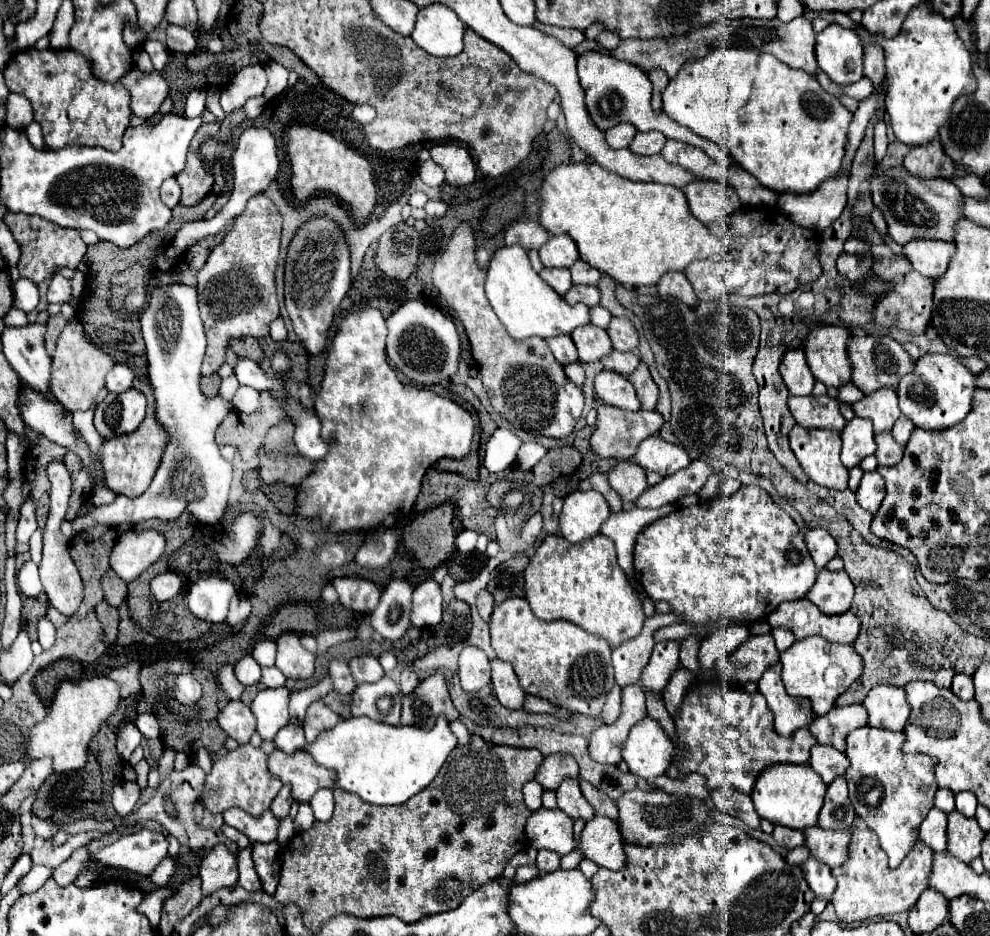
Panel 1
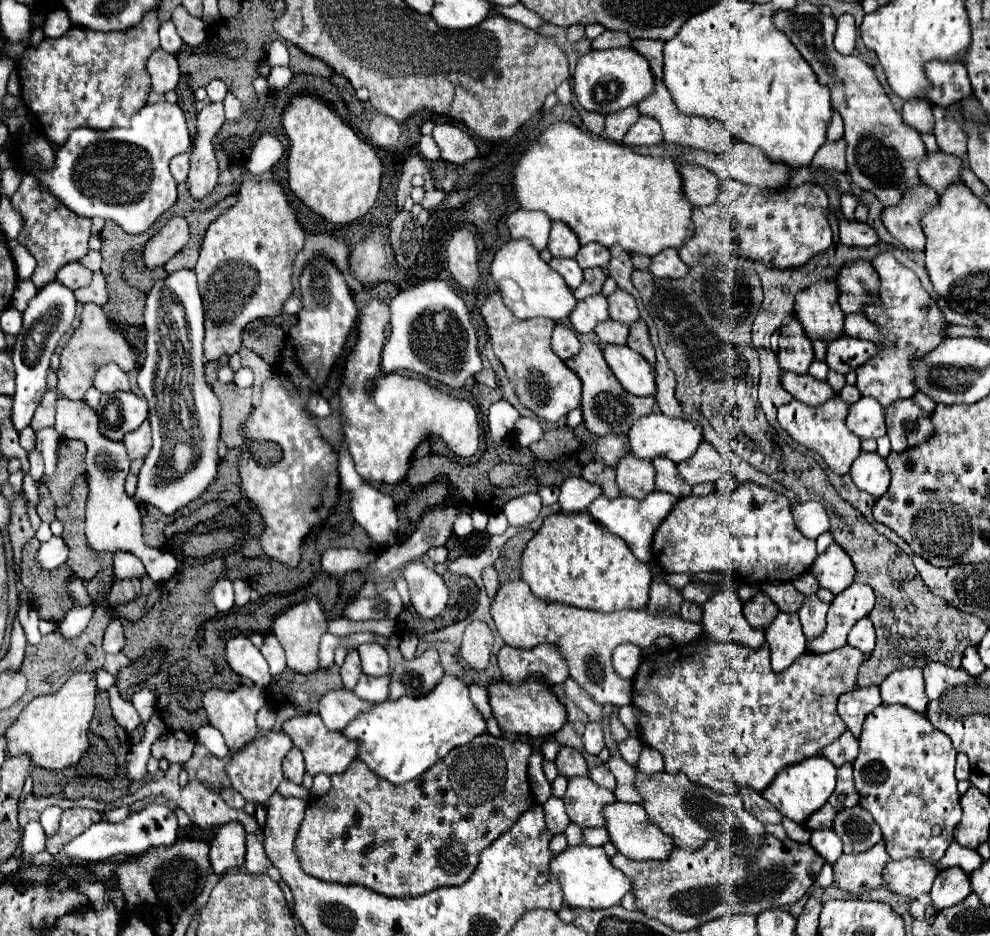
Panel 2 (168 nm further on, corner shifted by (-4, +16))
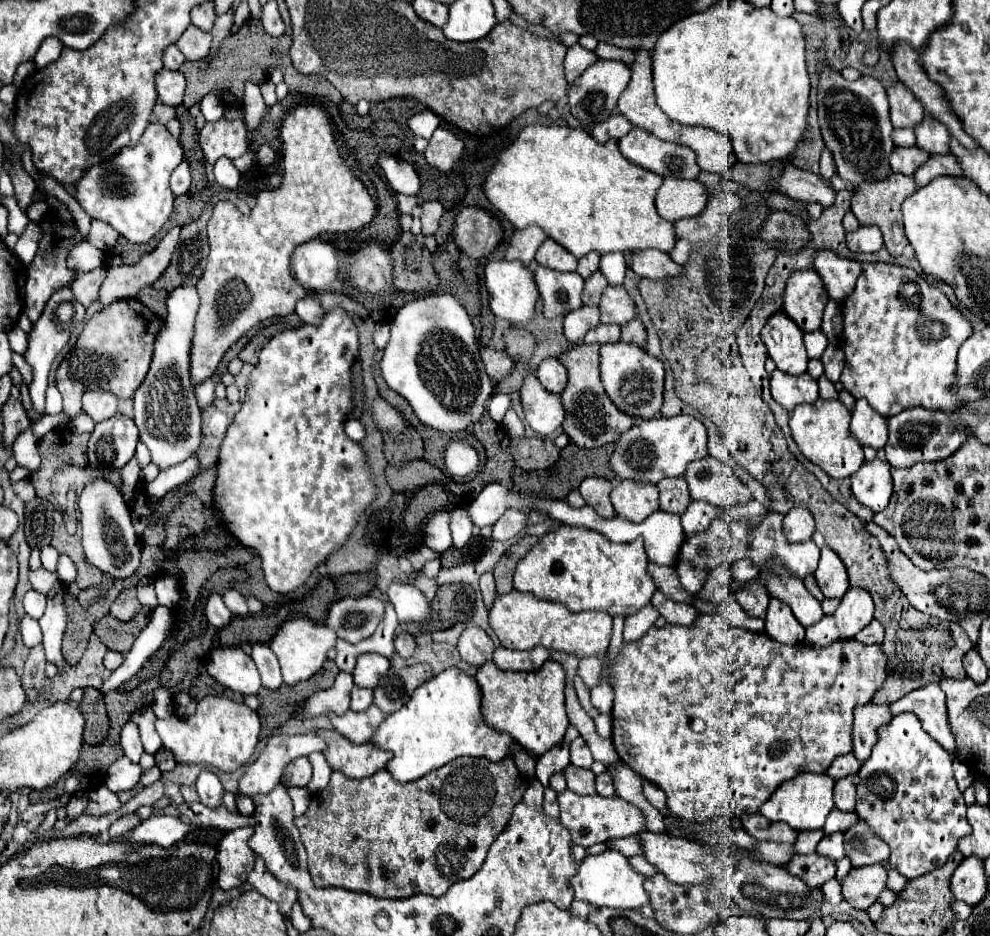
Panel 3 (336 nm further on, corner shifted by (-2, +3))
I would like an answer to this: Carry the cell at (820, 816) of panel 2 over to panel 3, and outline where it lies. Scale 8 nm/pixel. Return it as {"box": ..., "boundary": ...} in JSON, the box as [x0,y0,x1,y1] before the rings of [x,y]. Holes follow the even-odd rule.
{"box":[824,809,858,835],"boundary":[[[834,809],[834,811],[828,815],[826,823],[824,823],[824,835],[836,833],[836,831],[846,831],[846,829],[852,827],[856,821],[858,821],[858,815],[856,815],[856,813],[844,813],[844,811]]]}

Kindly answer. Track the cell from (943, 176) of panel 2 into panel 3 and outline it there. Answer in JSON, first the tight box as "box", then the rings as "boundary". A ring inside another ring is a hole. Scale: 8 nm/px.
{"box":[890,147,930,175],"boundary":[[[896,147],[890,155],[890,165],[894,173],[902,175],[914,175],[926,161],[930,159],[930,153],[918,147]]]}

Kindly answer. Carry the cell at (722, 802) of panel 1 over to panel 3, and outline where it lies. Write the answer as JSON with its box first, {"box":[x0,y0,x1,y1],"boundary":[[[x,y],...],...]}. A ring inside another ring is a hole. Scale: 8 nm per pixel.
{"box":[742,813,796,845],"boundary":[[[746,813],[746,817],[742,817],[742,825],[744,825],[744,831],[756,837],[758,841],[778,841],[778,843],[790,845],[796,839],[796,831],[790,825],[768,821],[764,815],[758,815],[758,813],[752,813],[752,815]]]}

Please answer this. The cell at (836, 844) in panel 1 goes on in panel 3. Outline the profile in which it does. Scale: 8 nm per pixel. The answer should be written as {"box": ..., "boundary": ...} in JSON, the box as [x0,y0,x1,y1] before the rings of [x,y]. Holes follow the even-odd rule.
{"box":[844,821,890,869],"boundary":[[[858,821],[844,833],[844,845],[846,857],[852,861],[854,869],[886,861],[890,855],[888,845],[864,821]]]}

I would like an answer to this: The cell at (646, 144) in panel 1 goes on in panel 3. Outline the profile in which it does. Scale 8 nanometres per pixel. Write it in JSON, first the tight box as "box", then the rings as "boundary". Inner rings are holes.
{"box":[618,127,700,179],"boundary":[[[632,127],[628,135],[624,135],[620,141],[618,141],[618,147],[622,151],[622,155],[642,167],[642,169],[648,169],[656,175],[662,175],[662,177],[678,177],[678,179],[696,179],[698,173],[700,173],[700,167],[696,163],[696,157],[694,153],[688,149],[688,147],[682,147],[682,145],[676,145],[676,143],[668,143],[668,141],[662,141],[654,135],[650,135],[648,131],[640,129],[640,127]]]}

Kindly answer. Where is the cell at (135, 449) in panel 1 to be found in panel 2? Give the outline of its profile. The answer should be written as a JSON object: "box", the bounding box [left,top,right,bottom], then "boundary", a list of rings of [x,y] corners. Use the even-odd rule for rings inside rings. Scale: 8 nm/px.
{"box":[124,420,152,460],"boundary":[[[144,420],[142,426],[136,432],[130,432],[130,436],[124,438],[124,446],[128,450],[130,460],[146,458],[146,454],[150,452],[150,446],[152,446],[152,436],[150,436],[148,420]]]}

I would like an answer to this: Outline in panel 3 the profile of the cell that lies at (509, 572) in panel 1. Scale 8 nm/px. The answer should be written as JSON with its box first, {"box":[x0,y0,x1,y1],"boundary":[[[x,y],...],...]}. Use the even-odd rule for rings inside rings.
{"box":[494,537,538,595],"boundary":[[[522,537],[500,557],[500,561],[494,567],[494,579],[496,579],[498,595],[512,591],[512,573],[514,573],[518,561],[528,553],[528,549],[532,549],[532,545],[536,541],[538,541],[536,537]]]}

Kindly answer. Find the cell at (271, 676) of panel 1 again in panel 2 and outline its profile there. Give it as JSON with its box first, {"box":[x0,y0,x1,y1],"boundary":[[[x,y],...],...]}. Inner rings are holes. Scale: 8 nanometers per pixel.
{"box":[260,634,286,676],"boundary":[[[266,634],[260,652],[262,652],[262,656],[264,656],[266,662],[268,662],[270,674],[272,674],[272,676],[278,676],[278,674],[284,672],[284,668],[286,668],[284,648],[282,648],[282,644],[276,640],[274,634]]]}

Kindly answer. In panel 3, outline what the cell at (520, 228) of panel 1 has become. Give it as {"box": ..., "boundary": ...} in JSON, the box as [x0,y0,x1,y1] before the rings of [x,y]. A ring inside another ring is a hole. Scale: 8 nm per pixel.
{"box":[506,227,546,265],"boundary":[[[536,227],[514,231],[512,239],[510,239],[510,247],[506,251],[506,259],[508,261],[518,259],[524,265],[528,265],[534,259],[538,247],[544,243],[544,239],[546,239],[546,233]]]}

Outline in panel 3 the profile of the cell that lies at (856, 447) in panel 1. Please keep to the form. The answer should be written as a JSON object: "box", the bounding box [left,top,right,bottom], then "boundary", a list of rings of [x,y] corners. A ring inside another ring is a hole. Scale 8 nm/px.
{"box":[850,399,888,449],"boundary":[[[858,399],[852,411],[852,423],[850,423],[850,433],[860,441],[862,447],[874,447],[884,449],[886,439],[888,439],[888,429],[886,429],[886,419],[874,409],[864,399]]]}

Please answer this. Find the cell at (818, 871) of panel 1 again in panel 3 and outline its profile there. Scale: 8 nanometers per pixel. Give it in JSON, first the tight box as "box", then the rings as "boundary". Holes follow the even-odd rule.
{"box":[816,833,844,861],"boundary":[[[832,833],[828,837],[824,837],[820,843],[818,843],[818,849],[816,849],[818,855],[822,857],[828,857],[832,861],[838,861],[844,857],[844,835],[842,833]]]}

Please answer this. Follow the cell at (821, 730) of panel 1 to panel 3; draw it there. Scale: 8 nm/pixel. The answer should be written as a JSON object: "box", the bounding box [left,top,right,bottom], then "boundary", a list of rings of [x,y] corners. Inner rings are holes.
{"box":[852,705,892,763],"boundary":[[[860,705],[854,709],[854,727],[852,727],[852,741],[854,749],[852,753],[860,763],[864,763],[870,757],[870,751],[876,743],[876,729],[886,725],[892,719],[888,705]]]}

